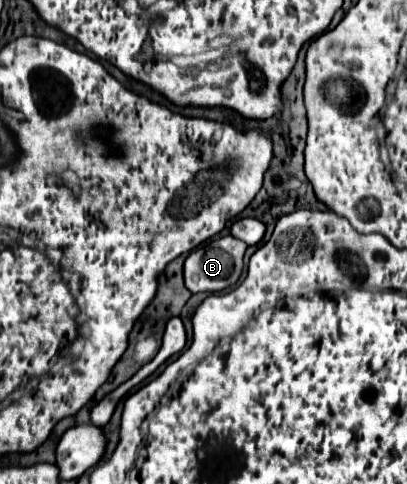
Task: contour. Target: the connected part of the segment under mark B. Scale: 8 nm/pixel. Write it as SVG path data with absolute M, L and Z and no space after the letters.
M232 235L214 239L214 241L208 241L208 243L196 247L186 257L186 263L184 263L184 281L186 281L188 291L190 293L200 293L200 291L218 293L218 291L234 285L242 273L242 257L244 257L246 247L248 245L244 241L240 241Z

